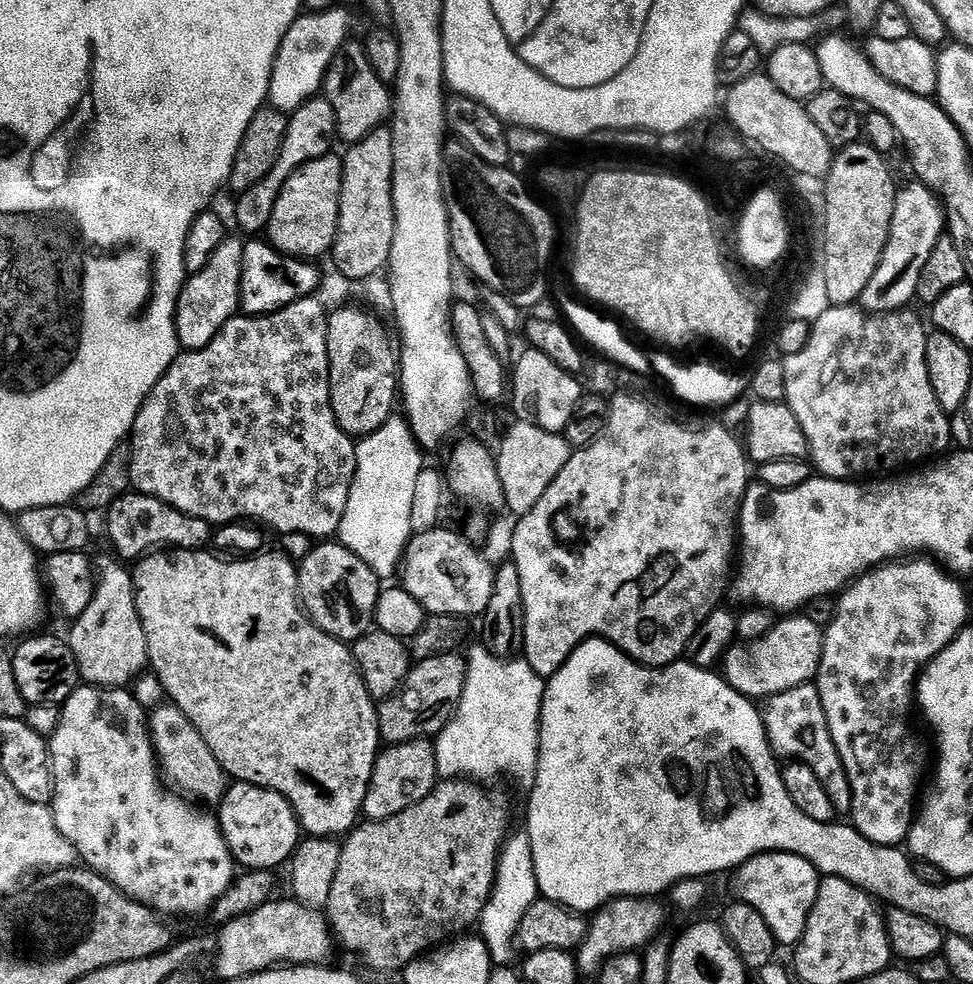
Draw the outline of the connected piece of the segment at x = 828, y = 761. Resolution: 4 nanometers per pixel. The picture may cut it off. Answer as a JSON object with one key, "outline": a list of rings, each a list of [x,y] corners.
{"outline":[[[809,682],[800,688],[767,697],[762,704],[762,715],[768,744],[777,757],[795,758],[801,764],[808,764],[810,770],[818,774],[822,786],[826,786],[826,794],[830,794],[830,802],[834,802],[837,813],[851,813],[850,782],[842,758],[834,746],[834,738],[830,734],[830,726],[822,710],[822,698],[818,694],[815,683]]]}

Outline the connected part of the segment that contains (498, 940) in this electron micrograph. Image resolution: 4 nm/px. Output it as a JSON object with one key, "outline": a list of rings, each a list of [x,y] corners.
{"outline":[[[526,834],[515,836],[505,843],[500,853],[500,862],[496,865],[496,885],[493,886],[492,896],[486,902],[478,921],[479,939],[486,942],[490,958],[496,966],[508,966],[513,963],[511,960],[516,956],[517,949],[514,945],[520,935],[522,918],[526,918],[530,906],[534,906],[540,896],[538,878],[534,874],[534,854],[530,838]]]}

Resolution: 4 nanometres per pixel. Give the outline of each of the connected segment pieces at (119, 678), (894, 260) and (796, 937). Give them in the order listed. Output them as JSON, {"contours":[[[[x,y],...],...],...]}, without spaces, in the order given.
{"contours":[[[[123,563],[108,564],[102,568],[102,575],[96,581],[96,593],[90,598],[90,606],[81,616],[75,617],[72,633],[66,636],[66,643],[72,648],[74,658],[78,662],[80,679],[85,685],[93,688],[123,688],[135,685],[148,668],[148,647],[146,646],[146,630],[142,630],[142,622],[136,605],[132,573]]],[[[911,183],[897,191],[886,250],[878,262],[878,270],[874,270],[874,278],[870,278],[870,286],[862,290],[858,301],[859,307],[869,314],[898,312],[916,300],[922,266],[926,266],[934,246],[946,232],[946,212],[936,193],[924,184]]],[[[764,852],[735,869],[732,878],[735,899],[754,906],[754,910],[766,918],[766,926],[770,926],[777,945],[799,944],[810,918],[810,910],[818,898],[818,886],[822,879],[816,868],[806,862],[806,858],[798,858],[789,852]]]]}

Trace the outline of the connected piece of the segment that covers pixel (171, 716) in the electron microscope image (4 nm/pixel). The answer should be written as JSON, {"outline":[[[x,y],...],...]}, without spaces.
{"outline":[[[168,702],[151,713],[150,731],[152,747],[156,749],[156,759],[167,783],[177,784],[172,786],[181,793],[209,800],[212,806],[219,805],[224,799],[230,780],[218,758],[210,754],[210,746],[202,742],[202,734],[194,730],[190,718],[186,718],[186,714],[182,714],[182,710],[178,710],[175,704]]]}

